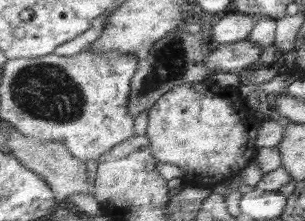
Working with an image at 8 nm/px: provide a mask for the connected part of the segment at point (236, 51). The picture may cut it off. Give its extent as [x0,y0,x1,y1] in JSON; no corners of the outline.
[205,40,264,73]

